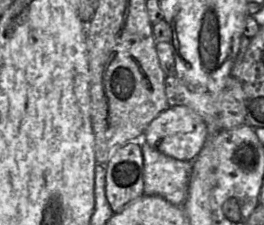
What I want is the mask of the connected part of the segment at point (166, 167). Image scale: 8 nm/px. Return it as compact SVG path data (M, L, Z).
M142 139L144 194L158 195L182 206L188 195L192 161L178 160L152 148Z

